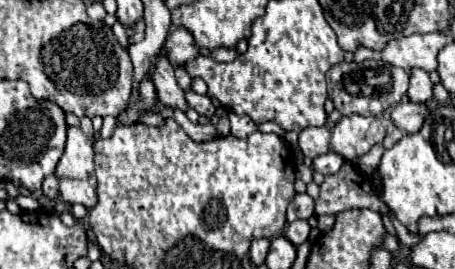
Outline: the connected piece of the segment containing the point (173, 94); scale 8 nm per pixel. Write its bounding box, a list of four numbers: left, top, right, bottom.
[154,56,188,112]

